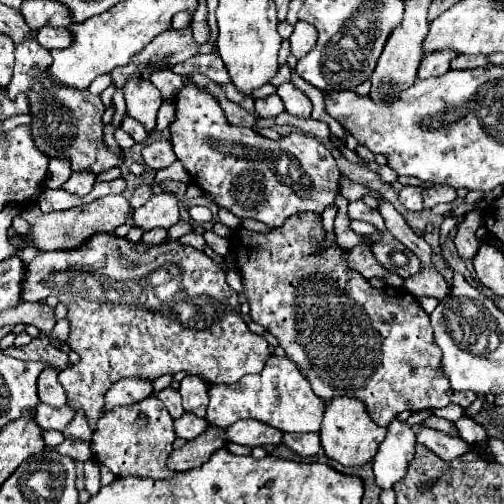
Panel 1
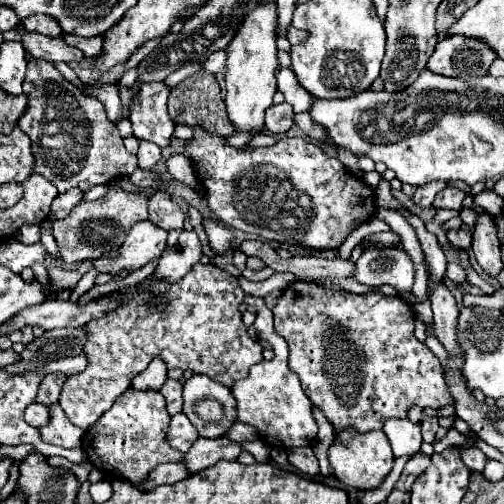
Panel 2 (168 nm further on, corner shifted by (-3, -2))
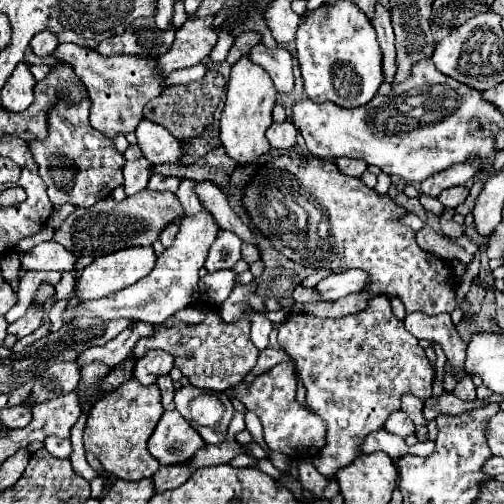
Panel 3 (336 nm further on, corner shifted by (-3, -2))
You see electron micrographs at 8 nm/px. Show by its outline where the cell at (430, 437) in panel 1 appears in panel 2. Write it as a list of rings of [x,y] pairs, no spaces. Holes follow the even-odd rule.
[[[459,447],[459,453],[463,457],[463,463],[471,469],[471,471],[483,471],[485,467],[485,455],[477,449],[477,447]]]

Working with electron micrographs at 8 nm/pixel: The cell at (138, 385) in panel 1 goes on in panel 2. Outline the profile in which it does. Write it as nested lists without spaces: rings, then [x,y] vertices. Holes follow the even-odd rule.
[[[153,359],[149,367],[131,381],[131,387],[141,389],[141,391],[159,391],[165,379],[167,379],[165,363],[161,359]]]

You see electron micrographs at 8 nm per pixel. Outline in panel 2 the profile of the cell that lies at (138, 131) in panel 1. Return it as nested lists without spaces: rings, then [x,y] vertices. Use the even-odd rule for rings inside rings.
[[[139,141],[137,159],[139,159],[141,169],[151,169],[161,159],[161,149],[151,141]]]

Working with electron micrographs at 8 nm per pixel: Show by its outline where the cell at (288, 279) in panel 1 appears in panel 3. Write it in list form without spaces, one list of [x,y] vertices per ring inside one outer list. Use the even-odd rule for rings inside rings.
[[[375,297],[371,301],[371,309],[343,319],[321,321],[311,315],[289,315],[279,327],[279,343],[293,357],[295,367],[301,373],[307,389],[307,405],[327,423],[327,445],[321,449],[319,459],[313,459],[315,469],[327,479],[335,479],[337,471],[347,467],[359,455],[361,441],[371,431],[381,429],[391,413],[399,411],[401,395],[411,393],[421,401],[431,397],[433,369],[425,357],[425,351],[417,345],[419,341],[407,333],[403,321],[391,313],[391,303],[387,297]]]

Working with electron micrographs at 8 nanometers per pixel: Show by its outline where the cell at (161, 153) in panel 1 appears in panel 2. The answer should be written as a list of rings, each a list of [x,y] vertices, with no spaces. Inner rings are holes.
[[[171,155],[171,157],[165,161],[165,165],[167,165],[167,171],[169,171],[169,175],[171,175],[173,179],[183,181],[185,185],[189,185],[189,187],[193,187],[193,189],[199,187],[199,181],[197,181],[197,177],[195,177],[195,173],[193,173],[193,165],[191,165],[191,161],[189,161],[185,155]]]

